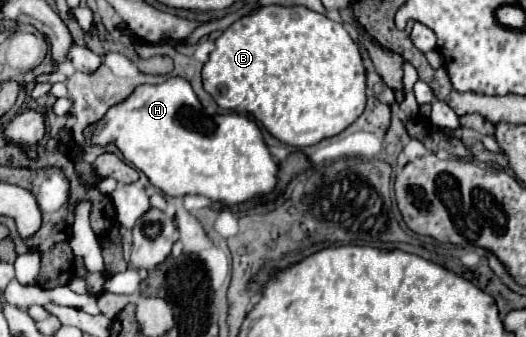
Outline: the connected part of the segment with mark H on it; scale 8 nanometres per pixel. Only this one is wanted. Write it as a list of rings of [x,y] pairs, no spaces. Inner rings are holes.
[[[170,77],[160,85],[140,85],[128,99],[110,107],[104,119],[98,119],[84,131],[88,145],[108,147],[114,145],[122,153],[124,161],[128,161],[134,169],[144,173],[150,183],[160,189],[168,197],[182,197],[182,195],[204,195],[212,201],[224,205],[236,205],[242,201],[252,199],[254,195],[270,193],[276,185],[276,161],[272,159],[258,125],[242,115],[228,113],[218,115],[218,123],[204,113],[200,115],[200,101],[192,91],[190,83],[182,77]]]

